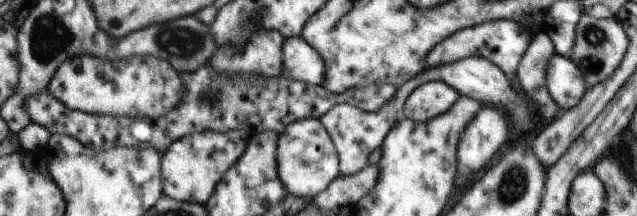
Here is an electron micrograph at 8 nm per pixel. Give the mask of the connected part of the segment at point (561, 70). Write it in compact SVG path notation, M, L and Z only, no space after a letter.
M555 53L548 60L546 88L560 108L569 110L582 100L588 86L576 64L571 59Z

